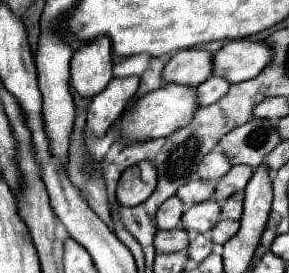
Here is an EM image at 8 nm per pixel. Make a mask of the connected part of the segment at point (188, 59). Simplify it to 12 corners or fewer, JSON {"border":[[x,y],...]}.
{"border":[[177,51],[163,83],[197,87],[209,77],[209,51]]}

